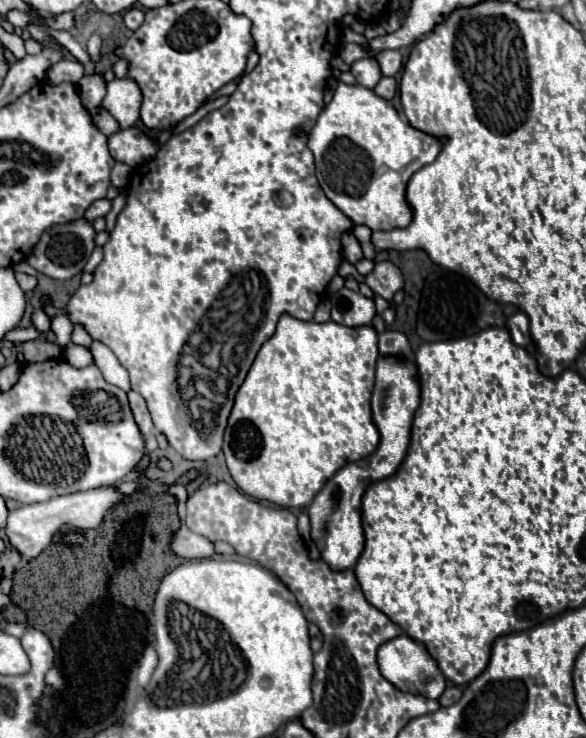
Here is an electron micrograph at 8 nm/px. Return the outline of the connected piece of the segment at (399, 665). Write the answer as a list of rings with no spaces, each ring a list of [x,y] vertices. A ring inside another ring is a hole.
[[[399,635],[395,639],[385,641],[385,645],[381,645],[377,651],[377,663],[379,663],[381,675],[389,683],[393,683],[397,689],[401,689],[403,693],[407,693],[407,687],[409,687],[409,689],[423,693],[429,699],[439,699],[439,695],[445,689],[445,677],[443,677],[437,661],[433,661],[433,657],[429,657],[425,645],[411,639],[409,635]]]

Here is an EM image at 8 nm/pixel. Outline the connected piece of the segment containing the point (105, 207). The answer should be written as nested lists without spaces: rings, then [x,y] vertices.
[[[97,199],[97,201],[85,211],[85,219],[87,219],[87,221],[95,221],[97,217],[107,215],[109,209],[111,209],[111,201],[109,201],[109,199]]]

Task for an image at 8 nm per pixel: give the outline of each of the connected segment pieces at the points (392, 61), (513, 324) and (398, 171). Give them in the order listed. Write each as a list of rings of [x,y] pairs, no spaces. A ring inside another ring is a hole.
[[[381,51],[379,55],[375,55],[375,59],[379,61],[383,75],[387,77],[395,77],[403,67],[403,55],[399,51]]]
[[[515,313],[507,319],[507,331],[513,337],[513,341],[519,347],[525,347],[529,343],[529,319],[525,313]]]
[[[339,83],[331,103],[309,131],[309,149],[315,157],[321,189],[333,205],[355,225],[389,231],[411,223],[411,209],[405,201],[407,181],[423,165],[435,161],[441,143],[401,121],[399,113],[371,89]]]

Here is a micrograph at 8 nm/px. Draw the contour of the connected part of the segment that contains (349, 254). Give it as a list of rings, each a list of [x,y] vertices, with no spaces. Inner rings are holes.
[[[349,231],[349,233],[343,233],[341,237],[341,243],[343,243],[343,257],[351,263],[357,263],[361,259],[361,245],[359,241],[355,239],[355,235]]]

